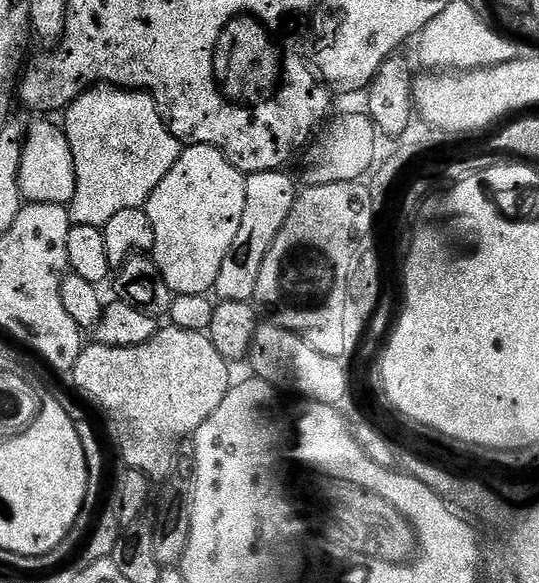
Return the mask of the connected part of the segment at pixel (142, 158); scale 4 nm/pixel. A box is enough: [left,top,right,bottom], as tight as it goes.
[63,85,183,228]

